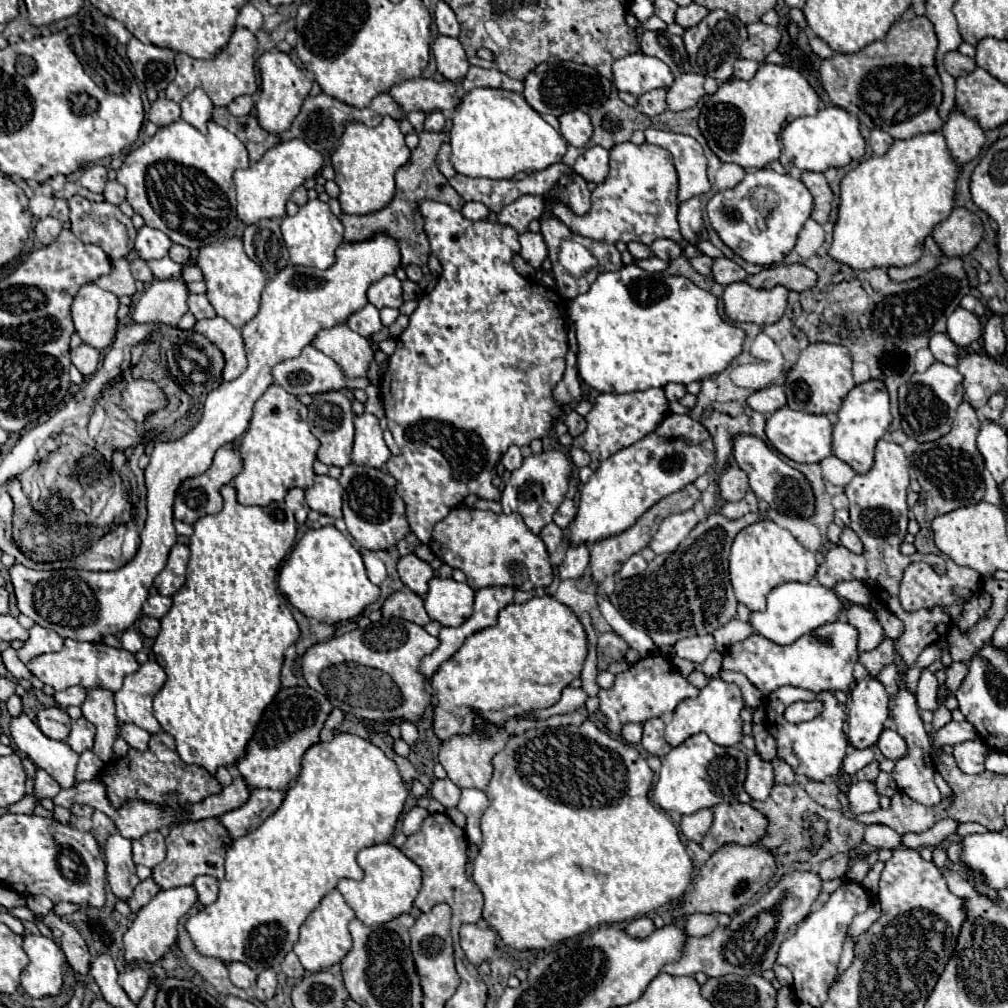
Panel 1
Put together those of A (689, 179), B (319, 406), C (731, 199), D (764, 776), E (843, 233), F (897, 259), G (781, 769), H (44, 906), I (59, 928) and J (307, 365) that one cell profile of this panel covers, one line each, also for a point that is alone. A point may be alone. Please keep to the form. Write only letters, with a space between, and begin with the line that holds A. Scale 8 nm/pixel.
A
B
C
D
E F
G
H
I
J

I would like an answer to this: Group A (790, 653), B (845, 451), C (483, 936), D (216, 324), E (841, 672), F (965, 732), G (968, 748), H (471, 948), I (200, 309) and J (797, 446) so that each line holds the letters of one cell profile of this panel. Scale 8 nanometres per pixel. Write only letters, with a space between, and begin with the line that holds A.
A E
B
C H
D
F
G
I
J

